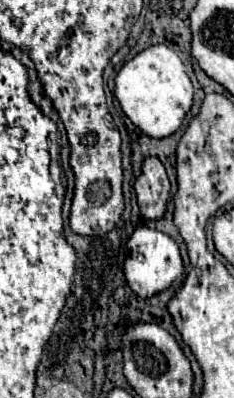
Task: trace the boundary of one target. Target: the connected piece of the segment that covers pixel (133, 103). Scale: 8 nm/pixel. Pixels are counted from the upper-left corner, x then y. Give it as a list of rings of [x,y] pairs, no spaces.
[[[151,45],[129,59],[115,77],[115,97],[123,113],[149,137],[163,139],[175,133],[193,105],[193,85],[179,55],[167,45]]]

